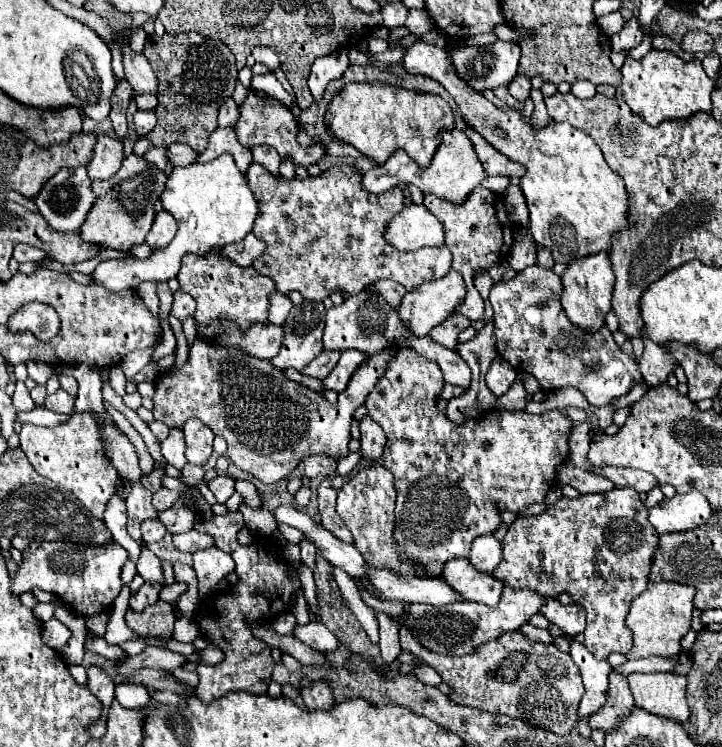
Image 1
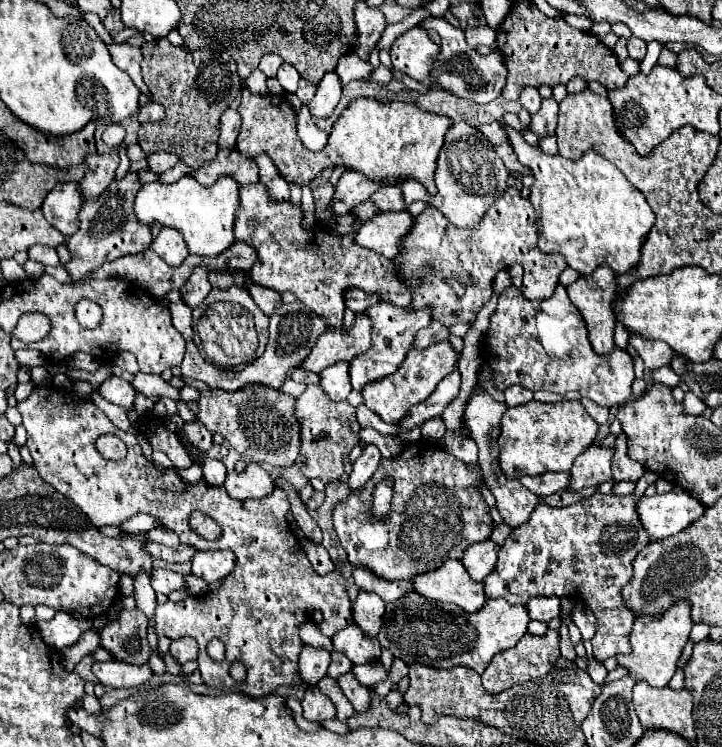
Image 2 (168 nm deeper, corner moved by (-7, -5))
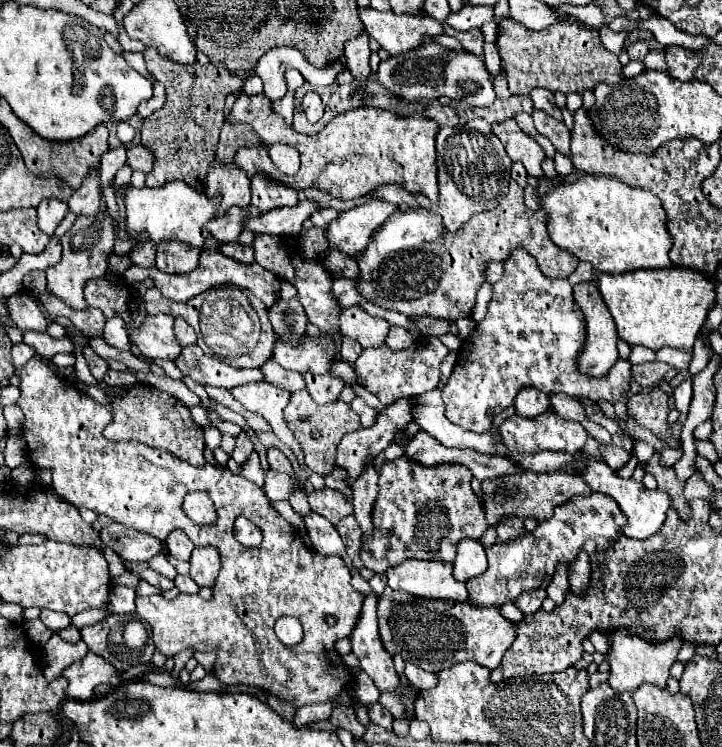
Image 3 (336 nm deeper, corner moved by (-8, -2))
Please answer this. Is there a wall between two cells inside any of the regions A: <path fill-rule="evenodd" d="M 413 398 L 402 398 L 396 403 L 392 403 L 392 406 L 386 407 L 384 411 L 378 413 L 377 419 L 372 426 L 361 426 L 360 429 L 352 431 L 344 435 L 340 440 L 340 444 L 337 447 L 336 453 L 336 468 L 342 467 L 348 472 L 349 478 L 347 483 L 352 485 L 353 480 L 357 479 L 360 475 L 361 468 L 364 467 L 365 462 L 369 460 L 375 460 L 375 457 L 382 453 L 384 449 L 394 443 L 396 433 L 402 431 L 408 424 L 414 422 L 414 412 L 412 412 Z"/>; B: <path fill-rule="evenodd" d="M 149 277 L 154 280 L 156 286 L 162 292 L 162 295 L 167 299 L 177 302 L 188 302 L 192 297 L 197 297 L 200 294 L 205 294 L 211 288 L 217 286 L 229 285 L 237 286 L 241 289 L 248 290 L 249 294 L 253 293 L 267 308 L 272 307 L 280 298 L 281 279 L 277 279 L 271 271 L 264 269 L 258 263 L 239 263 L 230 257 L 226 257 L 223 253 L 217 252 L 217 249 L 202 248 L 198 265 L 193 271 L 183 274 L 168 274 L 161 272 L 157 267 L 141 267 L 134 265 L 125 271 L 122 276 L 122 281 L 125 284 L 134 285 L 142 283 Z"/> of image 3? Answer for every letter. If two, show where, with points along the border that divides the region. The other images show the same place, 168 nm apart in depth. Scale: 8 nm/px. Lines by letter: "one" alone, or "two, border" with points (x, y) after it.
A: one
B: one

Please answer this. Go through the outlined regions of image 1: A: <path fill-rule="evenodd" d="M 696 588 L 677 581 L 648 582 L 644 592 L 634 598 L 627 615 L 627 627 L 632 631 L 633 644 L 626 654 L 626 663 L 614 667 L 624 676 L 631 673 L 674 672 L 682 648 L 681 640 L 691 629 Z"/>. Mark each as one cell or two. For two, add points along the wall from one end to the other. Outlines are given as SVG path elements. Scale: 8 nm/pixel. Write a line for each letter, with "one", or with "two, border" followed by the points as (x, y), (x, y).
A: two, border (678, 657), (652, 655), (627, 660)

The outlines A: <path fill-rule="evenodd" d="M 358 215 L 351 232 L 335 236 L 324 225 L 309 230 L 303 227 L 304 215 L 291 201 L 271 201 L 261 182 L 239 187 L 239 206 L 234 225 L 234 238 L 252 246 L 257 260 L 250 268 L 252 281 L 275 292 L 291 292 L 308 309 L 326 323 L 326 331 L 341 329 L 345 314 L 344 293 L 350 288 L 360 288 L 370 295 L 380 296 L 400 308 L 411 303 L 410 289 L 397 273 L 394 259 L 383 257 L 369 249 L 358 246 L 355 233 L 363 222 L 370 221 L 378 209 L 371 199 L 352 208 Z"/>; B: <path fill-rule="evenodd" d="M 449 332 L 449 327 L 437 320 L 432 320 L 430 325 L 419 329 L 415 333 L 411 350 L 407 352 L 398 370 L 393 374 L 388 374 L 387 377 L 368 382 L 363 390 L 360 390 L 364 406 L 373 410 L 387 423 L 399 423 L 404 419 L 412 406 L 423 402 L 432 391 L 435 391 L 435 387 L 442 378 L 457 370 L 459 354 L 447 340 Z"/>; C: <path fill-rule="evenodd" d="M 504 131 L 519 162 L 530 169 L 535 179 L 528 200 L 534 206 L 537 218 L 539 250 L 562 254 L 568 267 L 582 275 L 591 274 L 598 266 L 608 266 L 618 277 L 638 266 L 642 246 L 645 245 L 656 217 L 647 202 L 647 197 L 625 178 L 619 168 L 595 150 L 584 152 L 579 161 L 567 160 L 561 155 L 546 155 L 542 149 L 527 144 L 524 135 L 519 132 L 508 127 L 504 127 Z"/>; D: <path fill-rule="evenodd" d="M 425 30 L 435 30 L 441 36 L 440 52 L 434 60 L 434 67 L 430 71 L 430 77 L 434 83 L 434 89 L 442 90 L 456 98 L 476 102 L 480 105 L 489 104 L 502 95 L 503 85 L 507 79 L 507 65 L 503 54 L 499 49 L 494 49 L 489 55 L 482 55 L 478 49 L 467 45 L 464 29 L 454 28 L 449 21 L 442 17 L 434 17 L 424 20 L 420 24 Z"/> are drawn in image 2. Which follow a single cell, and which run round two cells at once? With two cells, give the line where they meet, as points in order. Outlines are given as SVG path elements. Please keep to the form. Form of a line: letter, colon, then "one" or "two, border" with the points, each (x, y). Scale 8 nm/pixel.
A: one
B: two, border (446, 339), (444, 338), (441, 341), (424, 347), (411, 347)
C: one
D: one

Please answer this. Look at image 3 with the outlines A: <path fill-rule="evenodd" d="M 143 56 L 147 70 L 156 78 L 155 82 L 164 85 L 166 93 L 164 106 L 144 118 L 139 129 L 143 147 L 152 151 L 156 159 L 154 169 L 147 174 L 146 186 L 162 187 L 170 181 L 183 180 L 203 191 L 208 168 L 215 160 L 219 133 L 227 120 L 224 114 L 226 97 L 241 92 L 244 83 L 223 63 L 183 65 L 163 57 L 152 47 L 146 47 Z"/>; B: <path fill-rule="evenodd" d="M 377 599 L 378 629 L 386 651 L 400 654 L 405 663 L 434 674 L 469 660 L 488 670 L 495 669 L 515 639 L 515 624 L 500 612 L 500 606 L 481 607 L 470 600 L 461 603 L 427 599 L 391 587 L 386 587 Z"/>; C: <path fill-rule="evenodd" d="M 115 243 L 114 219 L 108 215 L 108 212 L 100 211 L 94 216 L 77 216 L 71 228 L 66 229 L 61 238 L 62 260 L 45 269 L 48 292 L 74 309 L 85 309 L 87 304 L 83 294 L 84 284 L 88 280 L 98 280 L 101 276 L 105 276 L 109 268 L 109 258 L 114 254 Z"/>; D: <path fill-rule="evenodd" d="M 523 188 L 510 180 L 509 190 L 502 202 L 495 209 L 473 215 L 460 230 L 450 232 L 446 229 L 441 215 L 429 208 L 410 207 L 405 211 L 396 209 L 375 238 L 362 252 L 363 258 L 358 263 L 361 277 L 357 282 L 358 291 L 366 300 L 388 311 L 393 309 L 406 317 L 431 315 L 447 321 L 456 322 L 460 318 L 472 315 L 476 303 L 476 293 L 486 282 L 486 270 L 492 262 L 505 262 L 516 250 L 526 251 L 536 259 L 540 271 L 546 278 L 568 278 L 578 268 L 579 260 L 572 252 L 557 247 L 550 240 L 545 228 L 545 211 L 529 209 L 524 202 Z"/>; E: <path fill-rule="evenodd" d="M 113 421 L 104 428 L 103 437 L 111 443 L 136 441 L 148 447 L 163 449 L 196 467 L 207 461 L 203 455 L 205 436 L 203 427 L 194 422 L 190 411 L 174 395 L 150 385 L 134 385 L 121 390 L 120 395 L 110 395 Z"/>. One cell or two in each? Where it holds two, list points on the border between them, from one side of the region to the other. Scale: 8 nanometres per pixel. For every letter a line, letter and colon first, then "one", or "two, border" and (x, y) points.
A: one
B: one
C: one
D: one
E: one

